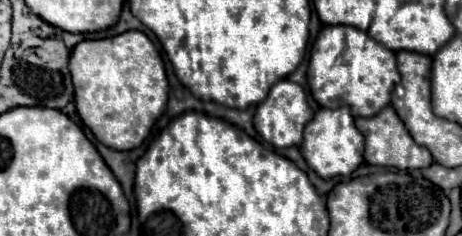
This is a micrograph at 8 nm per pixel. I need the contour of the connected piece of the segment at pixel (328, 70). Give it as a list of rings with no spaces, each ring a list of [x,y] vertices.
[[[324,26],[312,46],[308,66],[308,86],[312,98],[322,108],[348,106],[352,116],[376,116],[390,104],[394,86],[400,74],[396,68],[396,54],[386,46],[370,40],[370,36],[350,26]]]

